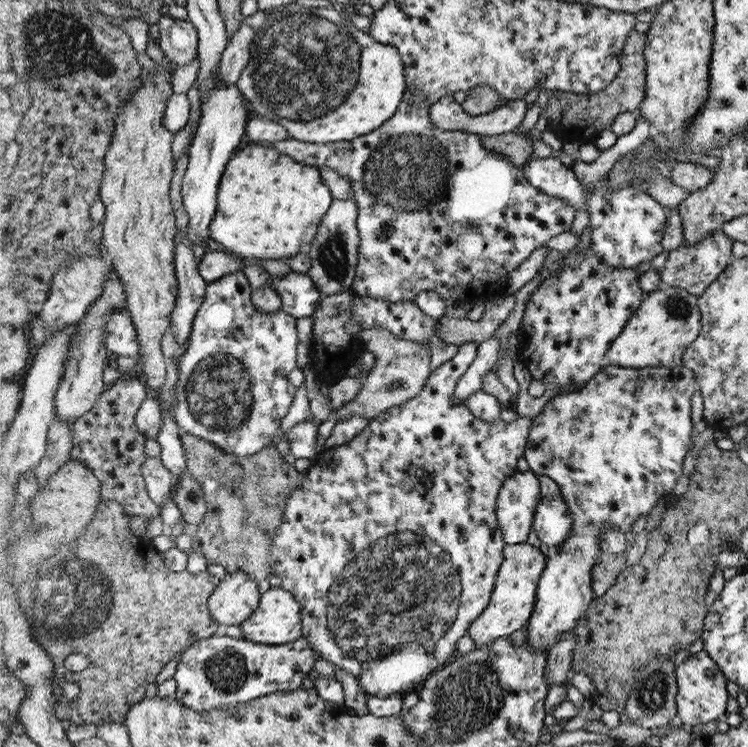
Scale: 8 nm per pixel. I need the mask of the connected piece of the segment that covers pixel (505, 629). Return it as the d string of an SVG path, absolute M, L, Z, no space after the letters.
M524 542L505 547L505 560L497 575L492 600L469 627L468 635L474 641L475 648L489 647L496 639L509 637L526 626L536 608L537 586L545 571L546 561L547 557L532 544Z

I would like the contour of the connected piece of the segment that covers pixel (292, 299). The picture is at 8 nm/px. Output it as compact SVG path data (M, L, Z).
M291 270L288 274L280 278L270 276L268 283L270 283L273 288L276 288L277 293L281 296L282 311L297 318L306 318L306 316L309 316L313 320L317 308L320 307L323 292L317 288L317 285L314 284L311 277L307 274L297 273Z

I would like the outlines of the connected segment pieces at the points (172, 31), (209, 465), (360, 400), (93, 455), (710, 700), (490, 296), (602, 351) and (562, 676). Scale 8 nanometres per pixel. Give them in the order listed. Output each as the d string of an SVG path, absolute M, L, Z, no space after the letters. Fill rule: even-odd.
M167 14L162 18L160 26L160 46L177 68L190 64L199 56L200 34L191 21L176 20Z
M189 432L184 436L190 473L202 484L209 504L208 522L204 520L200 523L200 532L196 535L192 551L204 553L209 564L224 565L229 573L244 572L253 580L268 580L272 573L270 549L276 527L283 520L289 495L304 481L304 475L295 466L286 463L274 445L264 447L260 453L238 457ZM228 476L230 480L242 476L245 489L228 488ZM220 484L224 490L218 488Z
M384 327L361 329L358 339L361 342L361 349L374 353L375 363L364 377L358 394L335 410L339 421L347 420L354 414L372 420L382 412L386 412L388 408L404 404L408 399L420 394L431 373L430 355L433 351L428 345L398 338Z
M127 376L101 394L93 410L73 424L73 460L86 464L101 478L104 500L122 504L132 516L152 519L162 516L163 508L148 494L142 474L142 466L150 458L147 452L149 438L138 426L137 416L150 396L146 385L140 379Z
M704 649L692 655L675 668L677 684L677 695L675 698L677 708L677 720L684 726L714 722L718 716L726 712L728 702L728 690L726 690L726 679L724 673Z
M410 90L402 100L396 114L388 122L378 127L376 131L369 132L368 135L359 136L351 141L334 141L332 143L309 143L296 139L286 139L279 145L272 143L268 146L277 147L279 153L286 156L294 156L294 160L302 160L302 164L310 165L316 168L328 166L340 176L348 178L351 186L351 196L356 197L358 209L360 209L357 219L357 228L361 234L361 245L358 252L358 264L356 266L356 278L353 280L352 290L359 296L370 296L380 298L390 302L413 301L424 291L434 291L441 297L454 298L459 302L476 303L478 300L486 302L494 300L494 297L504 294L508 277L516 271L530 255L538 248L562 232L570 231L573 226L573 220L576 218L576 209L567 203L567 200L552 196L549 193L542 192L537 186L529 183L528 176L522 168L518 168L513 161L505 158L504 162L492 162L494 158L488 156L490 151L484 147L481 137L478 133L471 133L461 130L442 130L433 125L430 118L430 108L426 96L418 94L416 90Z
M591 246L590 249L584 249L583 251L578 251L577 249L571 249L569 251L563 252L564 260L561 264L555 267L557 271L552 274L549 278L543 280L543 282L535 288L534 292L530 296L528 302L526 302L526 308L522 316L522 320L519 326L518 335L518 348L517 354L519 354L519 361L526 367L526 370L531 374L534 380L539 380L547 384L549 388L559 386L560 388L566 388L570 384L583 384L592 379L597 372L601 371L601 367L604 366L606 362L606 353L612 344L612 341L622 332L624 326L634 311L641 306L641 302L646 295L646 292L641 287L640 276L635 267L615 267L606 264L596 253L593 252Z
M573 630L566 631L563 637L549 648L548 652L548 681L553 684L563 684L571 669L572 651L576 646L576 639Z

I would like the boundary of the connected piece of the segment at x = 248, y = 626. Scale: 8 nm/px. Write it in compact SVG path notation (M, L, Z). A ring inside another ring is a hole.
M270 587L262 594L261 606L241 624L242 637L258 644L281 645L293 643L302 634L301 603L289 590Z

